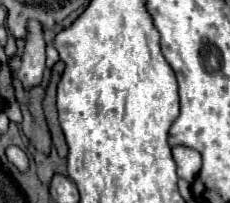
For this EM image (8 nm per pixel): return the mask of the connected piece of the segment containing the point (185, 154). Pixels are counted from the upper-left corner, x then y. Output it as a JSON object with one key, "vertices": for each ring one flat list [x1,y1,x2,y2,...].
{"vertices":[[176,145,176,147,172,147,172,155,174,155,176,167,178,167,178,177,192,181,196,177,196,173,200,171,200,165,202,165,200,153,196,149]]}

